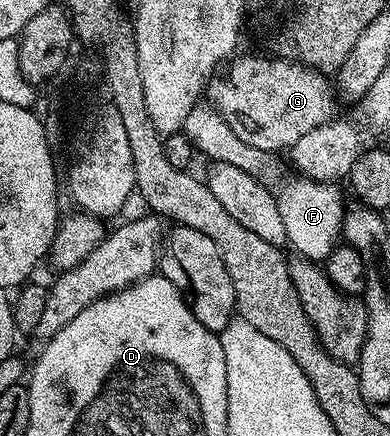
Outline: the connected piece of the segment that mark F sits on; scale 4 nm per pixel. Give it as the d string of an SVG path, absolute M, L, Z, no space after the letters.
M294 175L291 181L276 189L278 210L284 219L284 231L289 248L294 248L299 258L315 263L325 262L342 237L342 218L348 208L342 202L337 184L329 181L313 181L311 177Z

